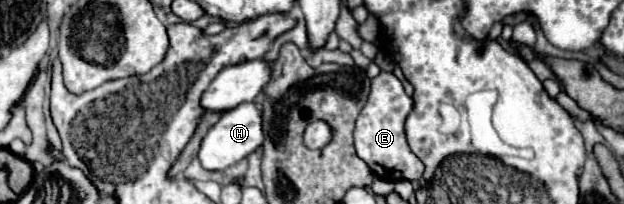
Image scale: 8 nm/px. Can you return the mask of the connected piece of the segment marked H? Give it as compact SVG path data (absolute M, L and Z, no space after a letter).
M243 102L235 110L227 110L221 120L207 132L199 148L199 160L207 170L225 170L247 158L263 146L263 112L253 102Z

